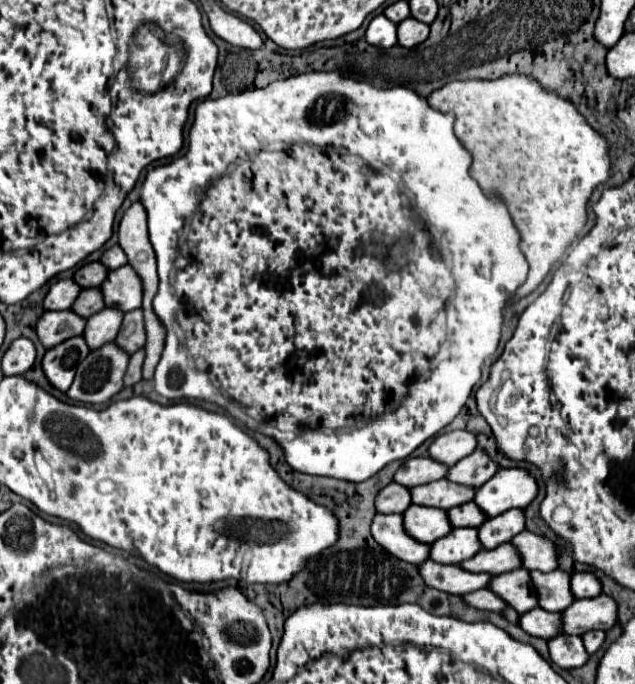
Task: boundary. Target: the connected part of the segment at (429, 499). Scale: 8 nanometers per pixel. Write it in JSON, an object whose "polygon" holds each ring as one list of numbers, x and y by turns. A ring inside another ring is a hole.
{"polygon":[[446,479,432,481,426,485,418,485,410,489,410,497,414,505,424,505,424,507,436,507,436,509,450,509,462,503,468,503,474,499,474,489,472,487,462,487,456,483,450,483]]}

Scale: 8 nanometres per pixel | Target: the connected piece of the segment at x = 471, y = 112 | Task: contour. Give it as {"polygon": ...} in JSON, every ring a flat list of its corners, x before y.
{"polygon":[[524,75,502,77,498,81,454,81,430,95,430,103,442,113,456,115,456,135,472,153,472,175,484,191,496,191,508,205,514,225,520,231,520,249,526,255,530,273,526,283,516,291,514,299,520,299,534,291,550,271,552,263,562,257,568,243,586,223,586,203,600,183,610,177,608,141,592,131,586,119,566,99,554,93,546,93,538,83]]}

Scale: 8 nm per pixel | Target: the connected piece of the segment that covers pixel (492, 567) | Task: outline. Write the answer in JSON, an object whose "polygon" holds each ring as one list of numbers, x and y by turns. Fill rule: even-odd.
{"polygon":[[502,543,492,551,478,551,478,555,466,559,466,563,460,563,462,569,474,571,474,573,488,573,488,575,498,575,506,573,512,569,520,567,520,557,514,551,512,543]]}

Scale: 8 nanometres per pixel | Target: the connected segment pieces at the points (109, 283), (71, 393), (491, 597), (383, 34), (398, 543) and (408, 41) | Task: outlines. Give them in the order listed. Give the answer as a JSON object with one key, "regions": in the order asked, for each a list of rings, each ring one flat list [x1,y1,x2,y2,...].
{"regions":[[[128,265,110,271,106,281,100,285,100,291,106,307,116,307,124,313,142,305,142,281]],[[114,343,92,351,76,371,76,377,66,395,76,403,98,405,110,401,120,389,128,367,130,355,126,355]],[[486,589,472,591,472,593,464,595,462,599,466,599,466,603,470,603,470,607,478,607,478,609,484,609,484,611,500,613,506,607,506,603,498,595,494,595,490,589,488,591]],[[378,15,370,21,368,29,366,29,366,43,380,47,380,49,388,49,396,45,396,25,386,19,384,15]],[[376,515,370,525,370,533,376,543,382,545,390,555,406,563,424,563,430,553,430,545,414,541,402,525,402,515]],[[412,17,404,19,398,25,398,45,406,47,406,49,412,49,412,47,424,43,428,39,428,35,430,35,430,27]]]}

